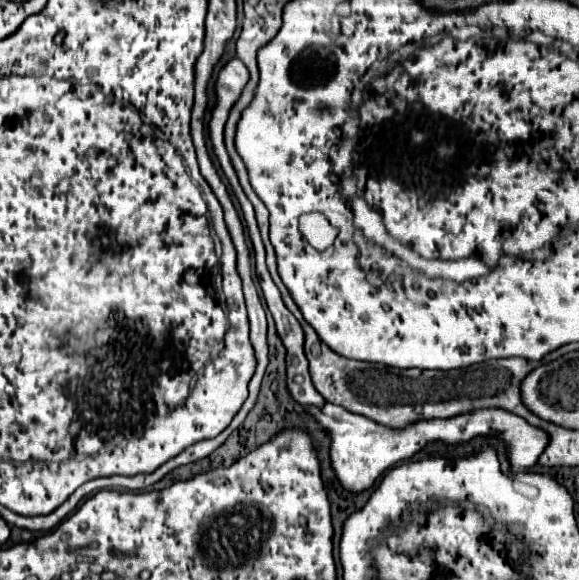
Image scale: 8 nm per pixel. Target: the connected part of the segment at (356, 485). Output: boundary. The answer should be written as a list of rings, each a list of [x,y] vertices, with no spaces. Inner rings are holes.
[[[328,404],[324,408],[310,408],[308,410],[324,430],[330,432],[332,436],[332,446],[330,446],[330,458],[332,466],[336,470],[338,480],[346,490],[360,492],[366,490],[374,484],[374,480],[390,466],[412,458],[418,450],[424,450],[436,440],[442,440],[446,444],[458,444],[466,442],[474,436],[488,436],[488,432],[500,434],[500,438],[508,444],[508,458],[510,458],[510,472],[520,472],[532,468],[540,454],[546,450],[550,438],[546,432],[538,426],[530,426],[522,416],[512,414],[502,408],[478,408],[466,414],[458,414],[452,418],[430,418],[430,420],[416,420],[404,428],[390,428],[384,424],[378,424],[362,414],[348,412],[342,406]]]

